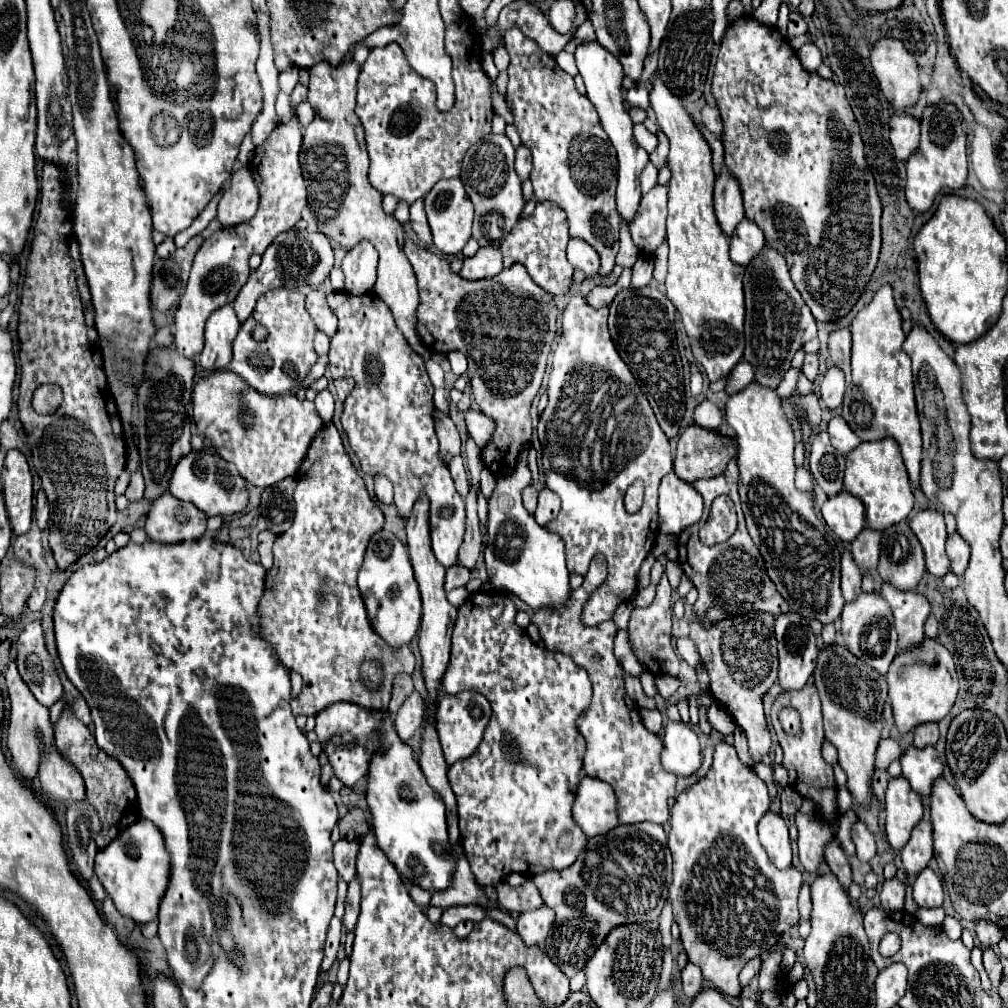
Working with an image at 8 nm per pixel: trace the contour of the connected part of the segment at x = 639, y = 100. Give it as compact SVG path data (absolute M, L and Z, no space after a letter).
M639 83L637 87L627 91L627 101L631 107L641 107L641 109L649 109L649 85Z

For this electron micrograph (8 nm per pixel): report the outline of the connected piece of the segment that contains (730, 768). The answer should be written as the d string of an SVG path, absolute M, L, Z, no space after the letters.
M721 741L715 747L715 757L707 775L677 795L669 817L671 831L667 845L673 855L669 899L673 903L673 917L681 929L683 949L689 961L701 967L703 977L731 997L739 997L743 991L743 985L739 983L743 965L765 949L771 949L779 935L799 921L797 893L803 881L801 871L797 867L789 867L787 871L777 869L757 837L757 821L767 813L769 801L763 779L739 761L733 745Z

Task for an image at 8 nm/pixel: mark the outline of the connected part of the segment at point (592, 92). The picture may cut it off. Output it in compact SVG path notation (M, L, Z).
M583 43L577 47L575 51L575 61L579 67L579 75L585 81L587 87L587 99L595 105L597 113L599 113L599 121L603 131L609 135L615 151L617 151L617 159L619 159L619 185L617 185L617 211L621 215L621 219L631 225L639 203L641 203L641 189L639 189L639 175L643 171L643 167L649 163L649 153L645 149L641 149L635 139L633 139L633 121L625 109L623 103L623 95L621 95L621 81L625 77L621 63L607 51L601 49L599 43Z

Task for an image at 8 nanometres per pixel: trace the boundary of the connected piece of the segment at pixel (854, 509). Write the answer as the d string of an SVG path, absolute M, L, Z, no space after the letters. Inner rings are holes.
M839 491L829 497L821 507L821 515L829 529L845 543L851 543L865 527L863 503L849 491Z

